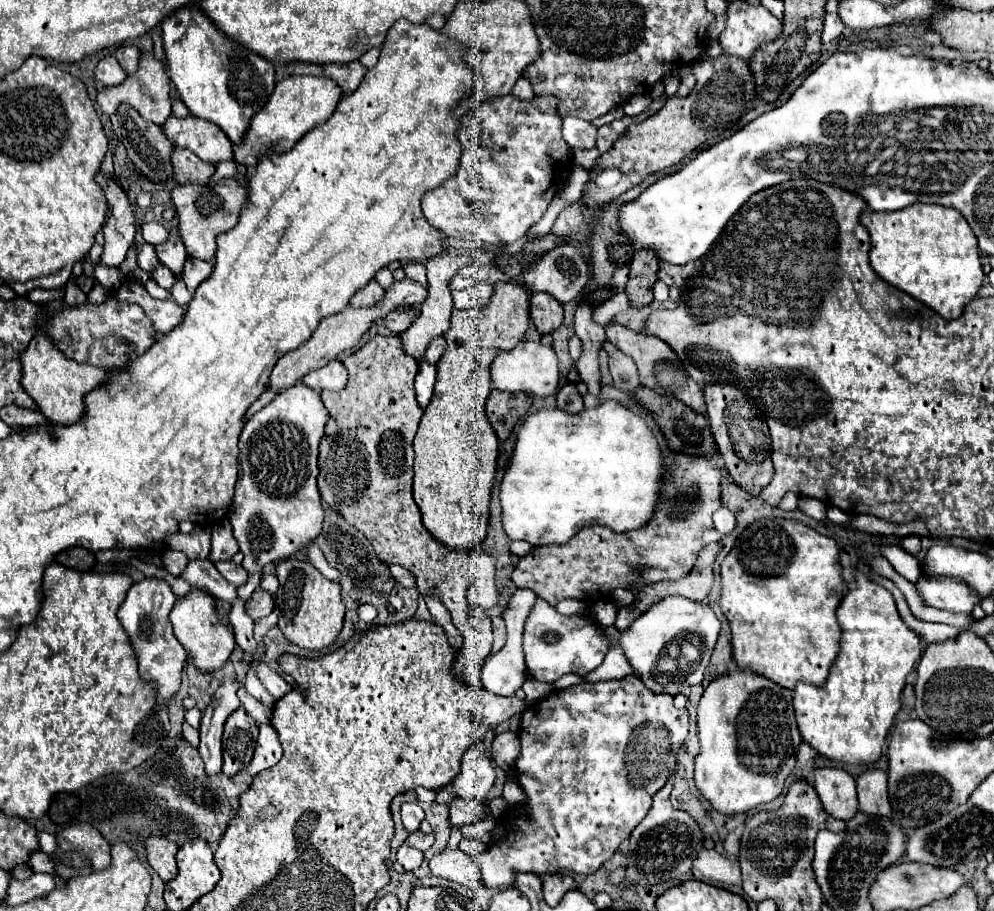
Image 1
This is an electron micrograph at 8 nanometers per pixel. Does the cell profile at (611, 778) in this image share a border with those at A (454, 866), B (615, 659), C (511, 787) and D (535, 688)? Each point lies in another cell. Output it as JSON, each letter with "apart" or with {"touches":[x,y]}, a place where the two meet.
{"A":{"touches":[479,866]},"B":{"touches":[608,679]},"C":{"touches":[522,790]},"D":{"touches":[540,699]}}

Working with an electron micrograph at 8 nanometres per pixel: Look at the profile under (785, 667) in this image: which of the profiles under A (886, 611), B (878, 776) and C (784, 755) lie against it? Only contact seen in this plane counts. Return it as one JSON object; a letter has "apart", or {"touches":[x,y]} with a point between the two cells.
{"A":{"touches":[837,652]},"B":"apart","C":{"touches":[766,677]}}

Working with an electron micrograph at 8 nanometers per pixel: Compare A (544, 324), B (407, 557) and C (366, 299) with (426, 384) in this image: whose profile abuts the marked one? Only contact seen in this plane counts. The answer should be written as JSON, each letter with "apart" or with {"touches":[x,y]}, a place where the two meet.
{"A":"apart","B":{"touches":[414,387]},"C":"apart"}

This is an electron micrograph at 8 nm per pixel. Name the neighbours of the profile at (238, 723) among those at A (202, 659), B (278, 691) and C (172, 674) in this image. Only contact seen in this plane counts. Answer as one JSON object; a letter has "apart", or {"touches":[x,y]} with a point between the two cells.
{"A":"apart","B":"apart","C":"apart"}

